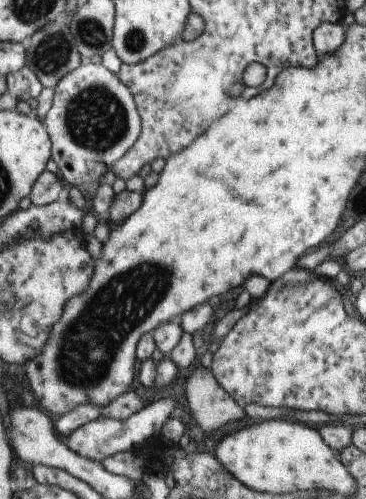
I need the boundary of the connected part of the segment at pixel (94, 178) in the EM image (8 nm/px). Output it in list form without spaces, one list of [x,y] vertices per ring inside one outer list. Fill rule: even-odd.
[[[84,60],[58,83],[52,109],[44,123],[53,142],[52,159],[68,187],[90,185],[93,189],[132,148],[142,128],[136,107],[134,95],[117,73],[112,73],[101,63],[93,65]]]

